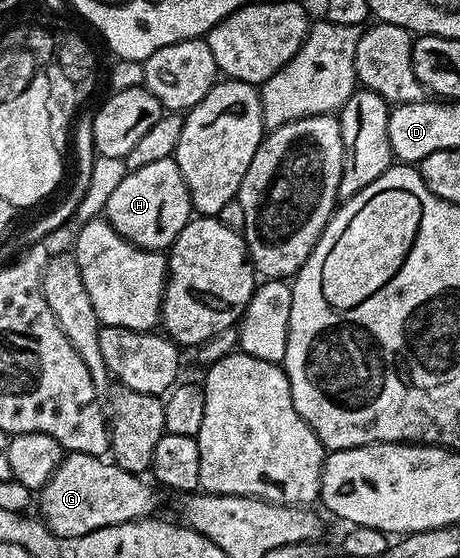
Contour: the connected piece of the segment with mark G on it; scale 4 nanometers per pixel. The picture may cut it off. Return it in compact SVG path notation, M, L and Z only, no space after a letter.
M66 453L55 468L55 472L47 480L47 484L41 487L39 517L56 538L76 540L104 526L132 522L134 518L148 518L158 513L157 494L144 482L146 480L144 477L119 468L117 463L112 460L106 461L107 463L105 461L104 457L96 454Z

